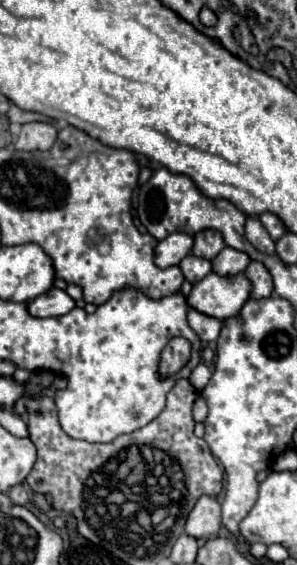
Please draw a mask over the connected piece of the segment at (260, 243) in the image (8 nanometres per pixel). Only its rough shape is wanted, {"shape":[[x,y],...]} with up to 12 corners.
{"shape":[[258,218],[246,220],[246,240],[262,254],[274,254],[274,240]]}

